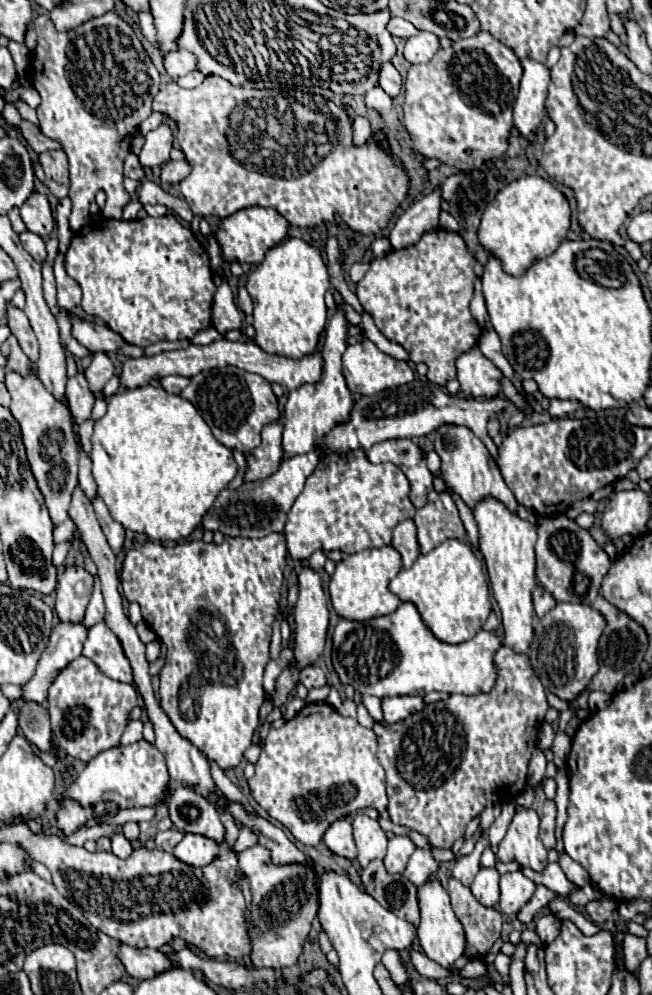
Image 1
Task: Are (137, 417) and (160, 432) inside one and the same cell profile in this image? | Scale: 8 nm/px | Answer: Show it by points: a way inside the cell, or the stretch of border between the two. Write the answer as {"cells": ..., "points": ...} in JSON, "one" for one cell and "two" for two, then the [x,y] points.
{"cells":"one","points":[[150,422]]}

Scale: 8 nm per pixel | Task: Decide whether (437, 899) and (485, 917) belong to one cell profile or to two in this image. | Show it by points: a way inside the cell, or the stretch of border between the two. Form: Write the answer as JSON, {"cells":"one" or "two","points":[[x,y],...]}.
{"cells":"two","points":[[446,888],[450,896],[453,912],[455,912],[455,916],[463,925],[465,931],[466,946],[464,955]]}

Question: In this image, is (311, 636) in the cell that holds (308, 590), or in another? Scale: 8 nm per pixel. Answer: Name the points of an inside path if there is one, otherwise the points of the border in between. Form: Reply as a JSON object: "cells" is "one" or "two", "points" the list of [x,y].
{"cells":"one","points":[[311,614]]}

